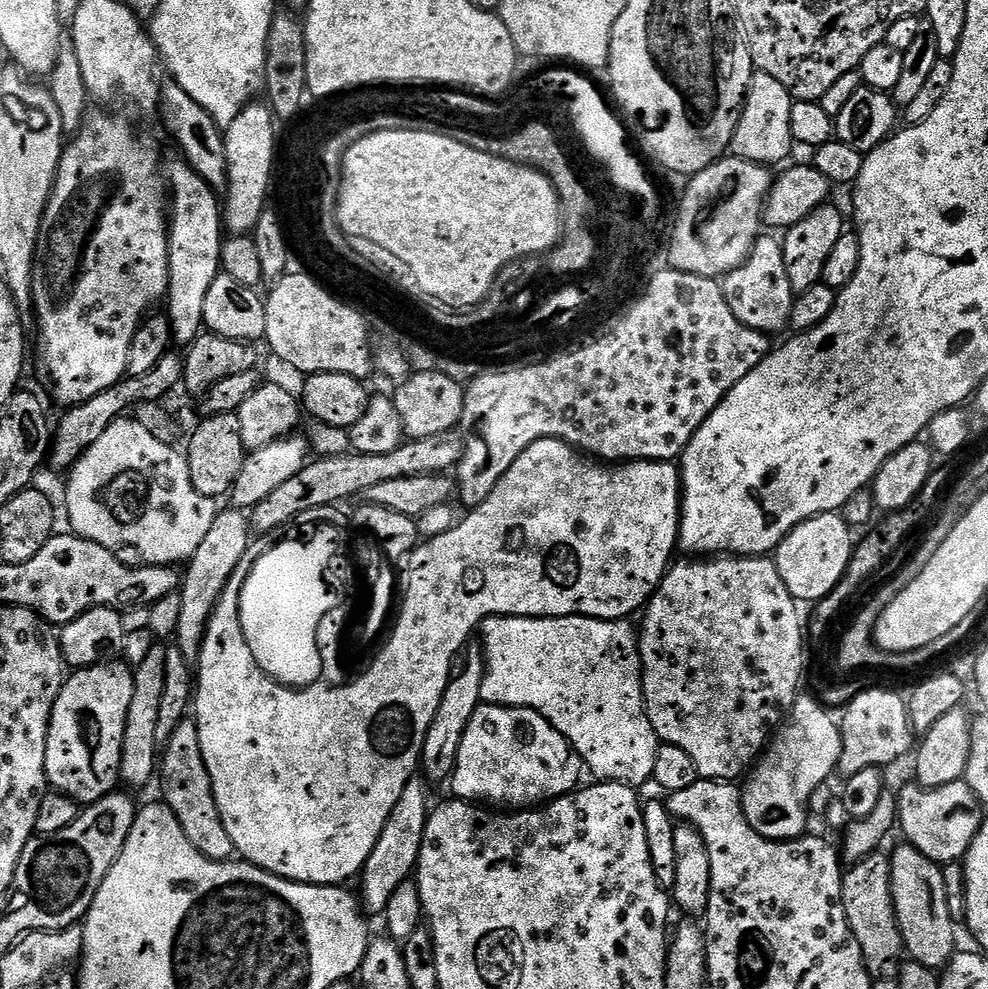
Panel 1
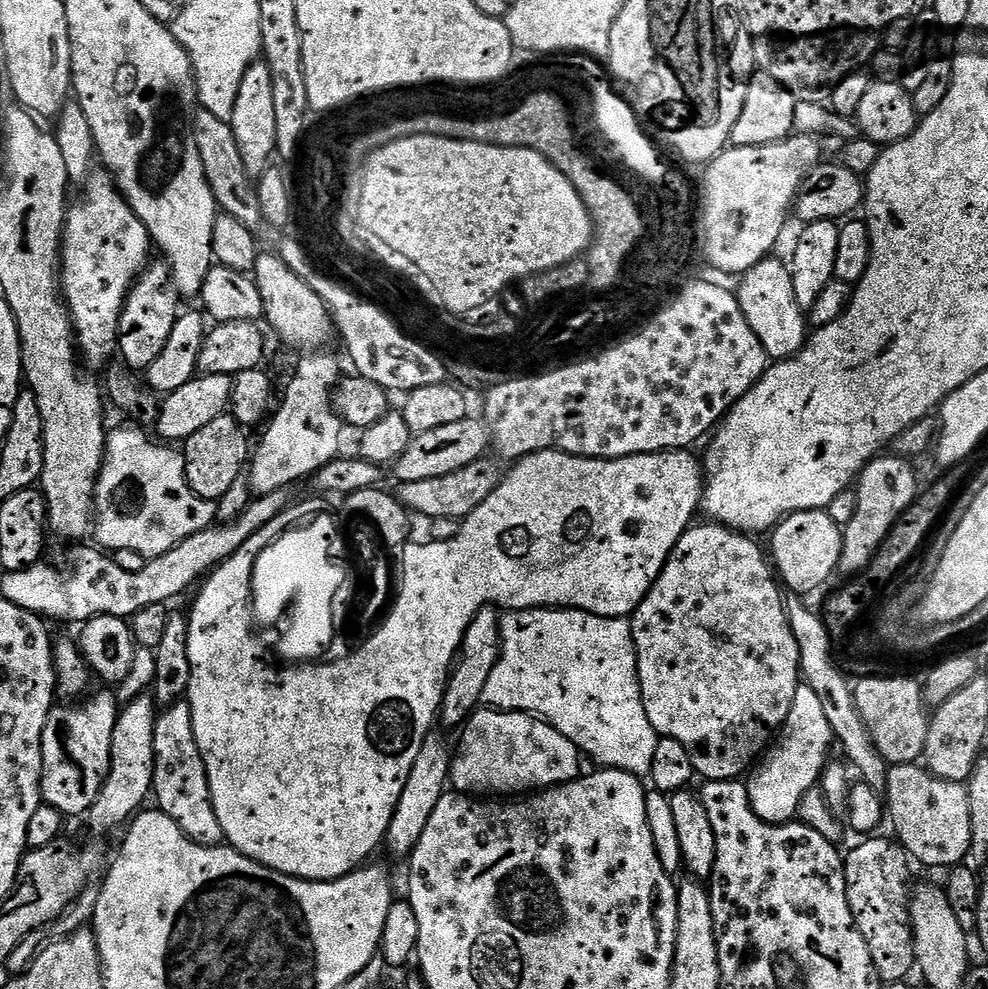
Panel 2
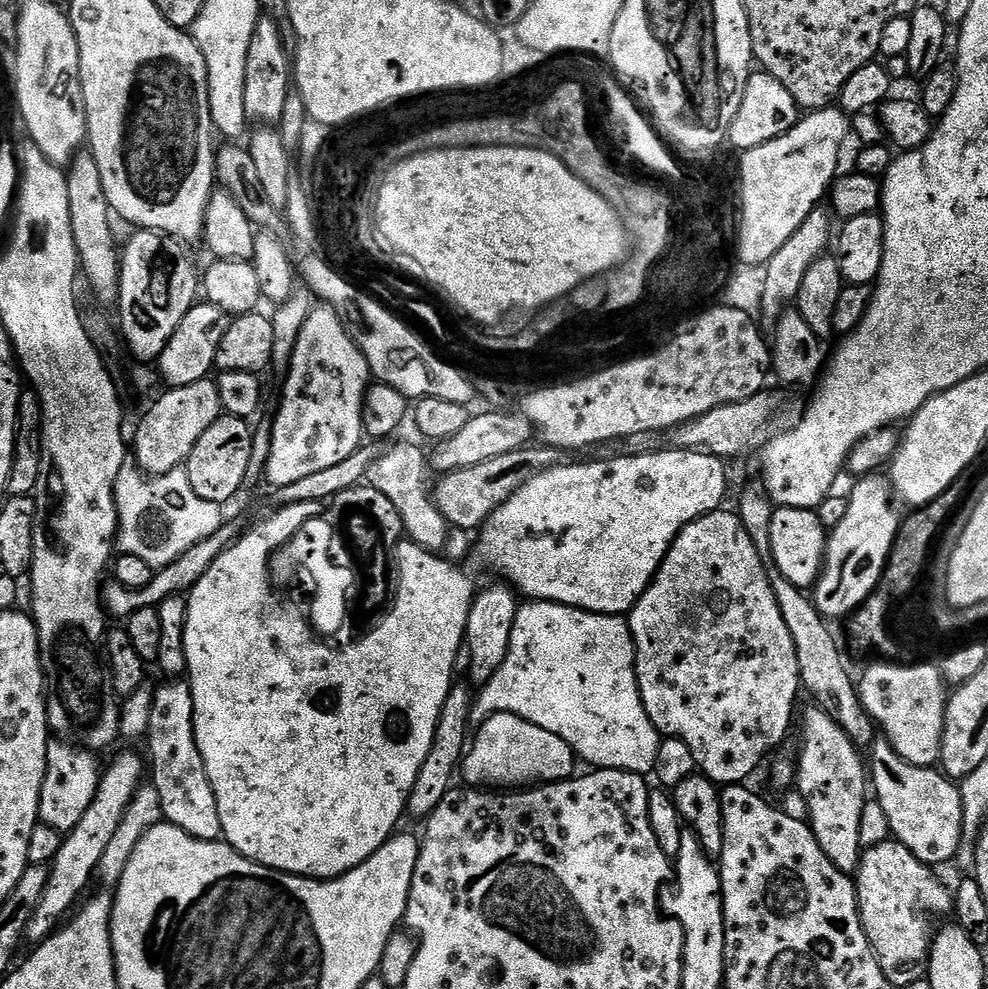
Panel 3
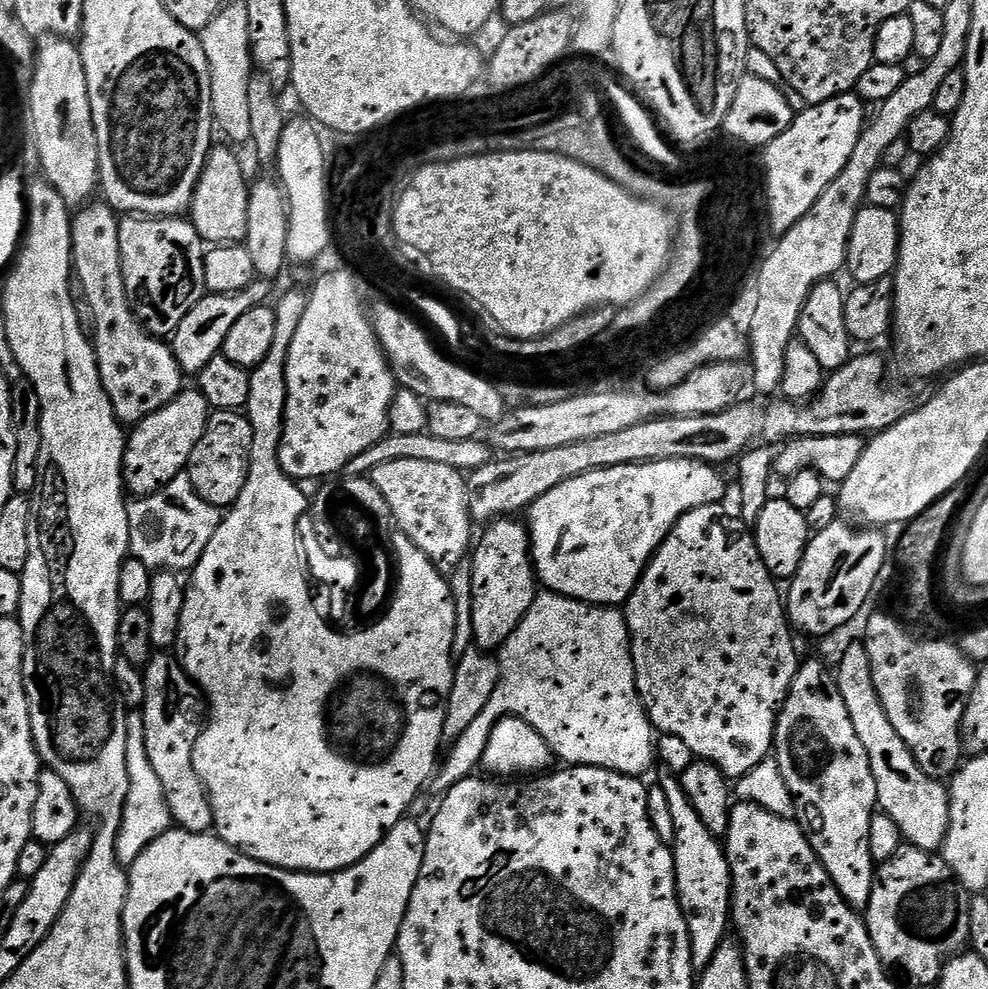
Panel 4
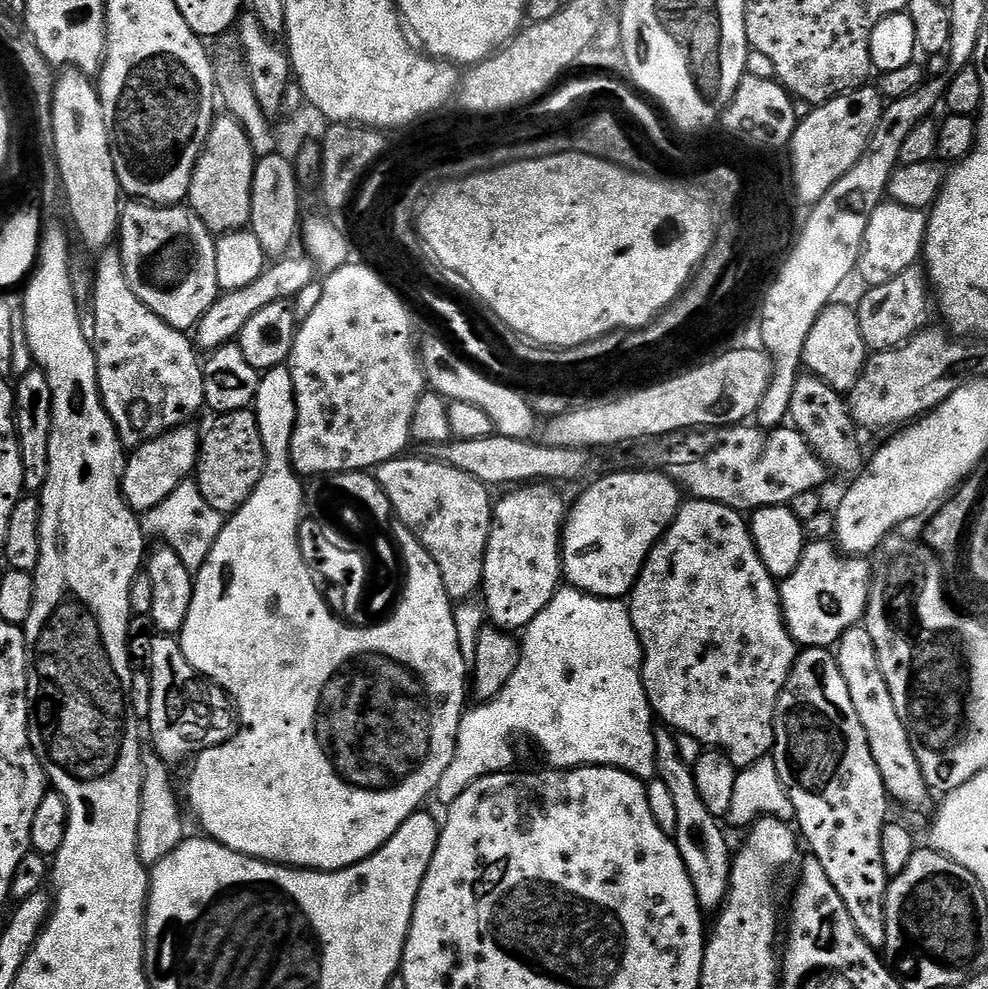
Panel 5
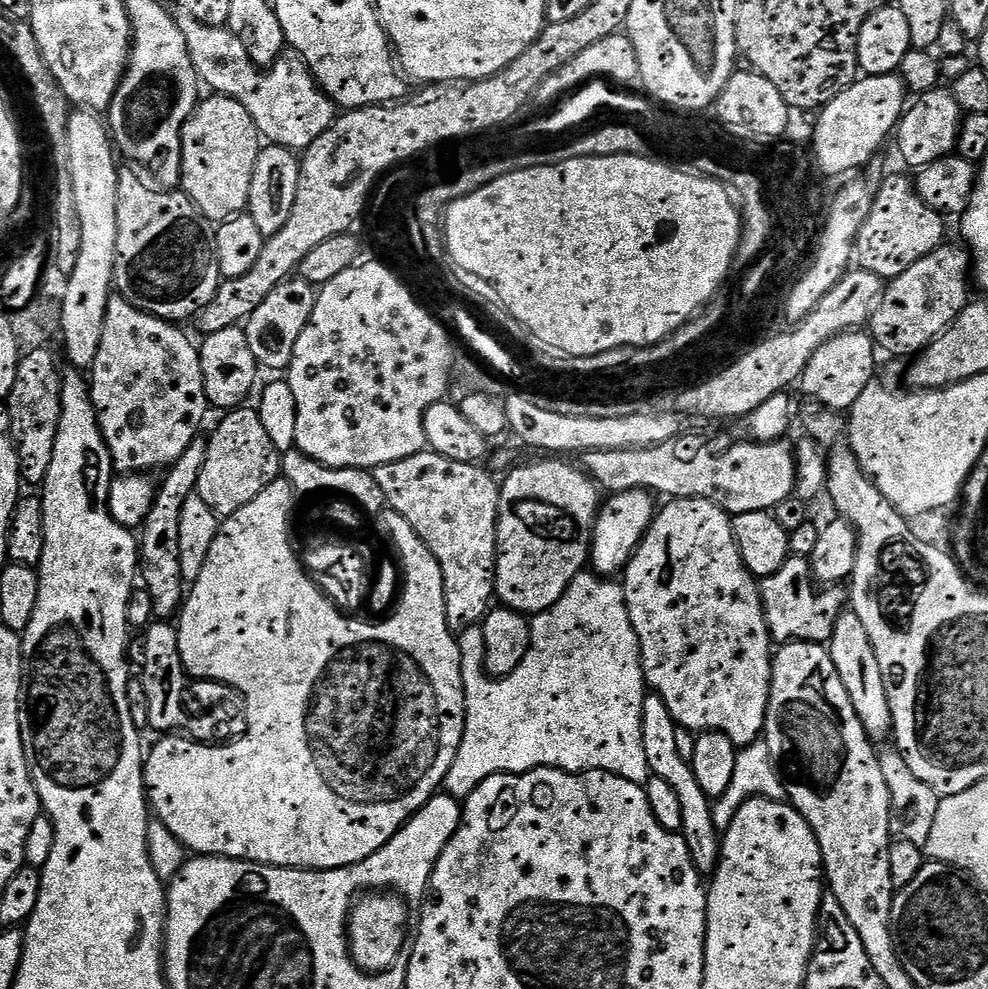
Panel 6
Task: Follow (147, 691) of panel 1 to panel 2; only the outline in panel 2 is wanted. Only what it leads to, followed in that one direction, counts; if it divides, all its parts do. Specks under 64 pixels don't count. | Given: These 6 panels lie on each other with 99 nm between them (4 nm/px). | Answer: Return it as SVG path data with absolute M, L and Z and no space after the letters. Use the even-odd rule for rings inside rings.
M145 694L134 698L131 703L121 707L116 717L114 738L110 742L110 770L104 785L92 807L86 813L86 821L96 832L112 832L116 827L127 825L145 807L144 799L152 796L154 778L154 726L158 715L158 705L151 695Z

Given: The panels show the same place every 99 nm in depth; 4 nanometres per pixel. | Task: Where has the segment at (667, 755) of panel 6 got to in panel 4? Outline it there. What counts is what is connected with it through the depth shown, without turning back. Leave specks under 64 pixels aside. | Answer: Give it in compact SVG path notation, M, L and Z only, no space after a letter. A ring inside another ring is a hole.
M672 774L665 777L662 787L666 790L666 802L670 802L670 814L674 817L674 842L670 847L676 867L676 889L690 930L692 964L698 970L704 970L725 943L727 936L724 935L730 932L732 874L728 853L718 837L706 830L679 779Z

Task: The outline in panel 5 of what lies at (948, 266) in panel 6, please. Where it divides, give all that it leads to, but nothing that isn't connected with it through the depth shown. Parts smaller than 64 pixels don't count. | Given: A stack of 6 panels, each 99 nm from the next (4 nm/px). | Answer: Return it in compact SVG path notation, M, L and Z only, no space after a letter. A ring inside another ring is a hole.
M913 266L902 270L898 278L890 278L890 282L882 282L882 286L871 286L867 291L868 293L861 298L860 305L855 305L854 311L858 320L858 330L862 332L862 342L866 342L866 346L872 352L890 350L905 344L927 325L924 323L928 320L928 304L930 308L930 285L923 267Z

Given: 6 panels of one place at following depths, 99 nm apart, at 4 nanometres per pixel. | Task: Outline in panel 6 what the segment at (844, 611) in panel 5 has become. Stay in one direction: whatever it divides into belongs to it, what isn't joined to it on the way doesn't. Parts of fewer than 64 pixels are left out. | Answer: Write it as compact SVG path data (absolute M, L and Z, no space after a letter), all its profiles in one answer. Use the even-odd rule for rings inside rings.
M789 555L782 567L774 574L763 577L759 585L768 634L777 645L791 644L793 640L805 640L807 644L824 644L831 640L834 626L841 612L845 611L846 596L836 586L821 590L812 579L812 566L805 557Z

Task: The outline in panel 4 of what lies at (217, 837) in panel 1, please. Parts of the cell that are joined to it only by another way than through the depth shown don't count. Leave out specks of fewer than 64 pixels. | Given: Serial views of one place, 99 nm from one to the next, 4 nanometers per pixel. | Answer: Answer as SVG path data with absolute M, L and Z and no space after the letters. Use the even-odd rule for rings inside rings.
M172 654L153 655L148 667L143 669L144 677L144 702L142 711L144 714L144 733L146 734L146 754L150 758L150 766L154 766L154 771L158 773L158 778L162 781L162 791L166 794L166 804L170 806L172 823L177 829L186 832L211 833L215 829L214 806L208 797L206 786L202 778L194 770L194 763L189 759L191 756L191 740L195 739L196 726L192 724L192 714L198 714L198 696L192 692L192 686L184 679L183 673L177 667L178 659Z

